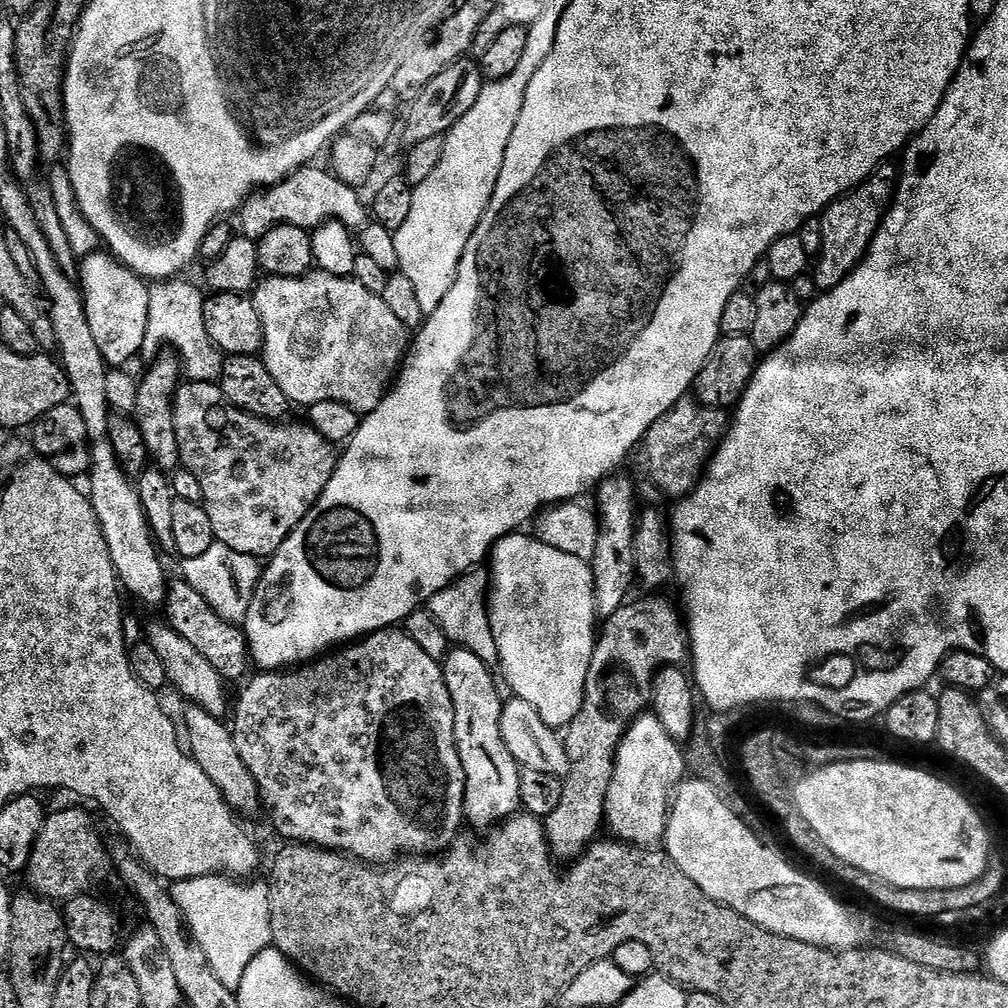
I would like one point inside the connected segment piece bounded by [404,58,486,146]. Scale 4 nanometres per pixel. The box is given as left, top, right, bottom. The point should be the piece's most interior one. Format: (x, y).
(448, 97)

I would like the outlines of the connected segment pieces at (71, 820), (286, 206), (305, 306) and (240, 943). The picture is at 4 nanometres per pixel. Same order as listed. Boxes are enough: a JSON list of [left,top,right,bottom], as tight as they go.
[[26,808,104,902],[239,167,370,242],[254,270,410,414],[170,875,273,989]]

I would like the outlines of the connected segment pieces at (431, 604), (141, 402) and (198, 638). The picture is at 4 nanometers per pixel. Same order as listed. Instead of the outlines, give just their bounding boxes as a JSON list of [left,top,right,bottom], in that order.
[[426,570,500,666],[134,350,182,474],[162,578,253,681]]

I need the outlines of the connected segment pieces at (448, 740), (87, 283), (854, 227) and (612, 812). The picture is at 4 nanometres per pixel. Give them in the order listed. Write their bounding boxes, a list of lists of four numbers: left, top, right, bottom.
[[230,627,466,866],[78,250,150,366],[811,162,899,293],[604,714,686,846]]

